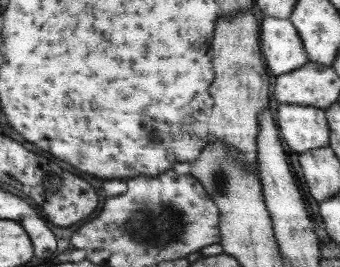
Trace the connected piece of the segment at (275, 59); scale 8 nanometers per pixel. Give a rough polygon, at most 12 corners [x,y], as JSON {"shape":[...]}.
{"shape":[[263,16],[262,49],[271,74],[307,64],[289,19]]}

